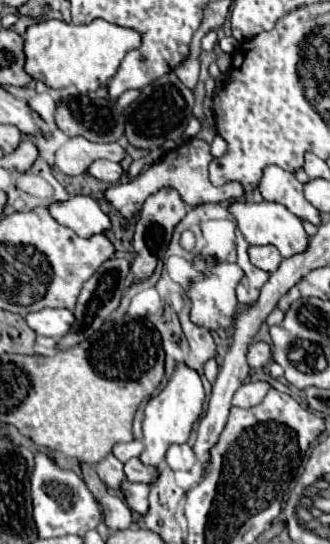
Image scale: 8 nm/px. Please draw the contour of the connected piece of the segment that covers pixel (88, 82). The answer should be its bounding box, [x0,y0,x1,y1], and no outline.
[25,18,141,92]

